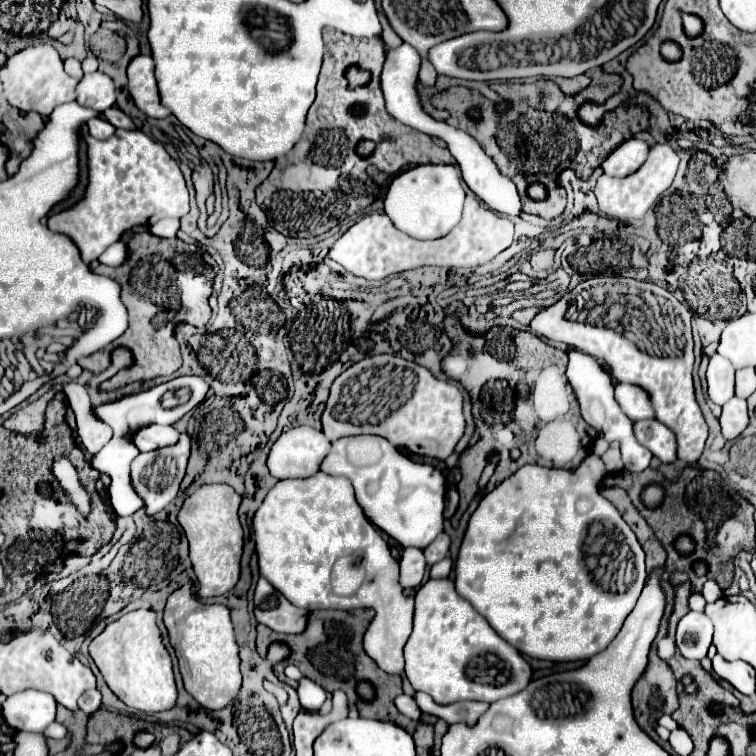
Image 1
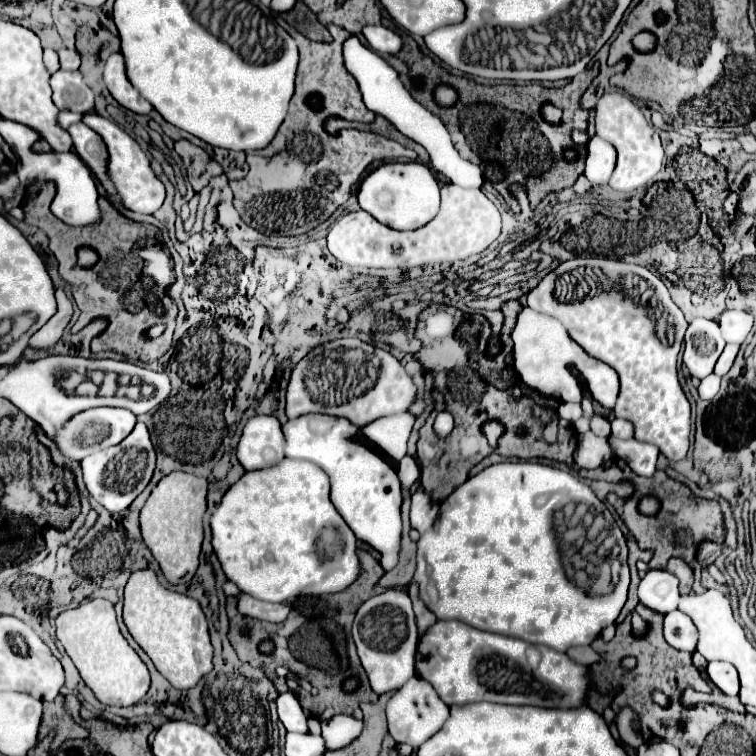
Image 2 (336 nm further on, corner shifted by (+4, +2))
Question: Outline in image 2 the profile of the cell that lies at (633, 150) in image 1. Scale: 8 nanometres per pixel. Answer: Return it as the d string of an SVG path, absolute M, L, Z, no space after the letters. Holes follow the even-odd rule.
M593 135L587 143L587 161L585 161L585 177L591 181L591 183L597 183L597 185L605 185L615 169L615 161L617 161L617 151L615 147Z

